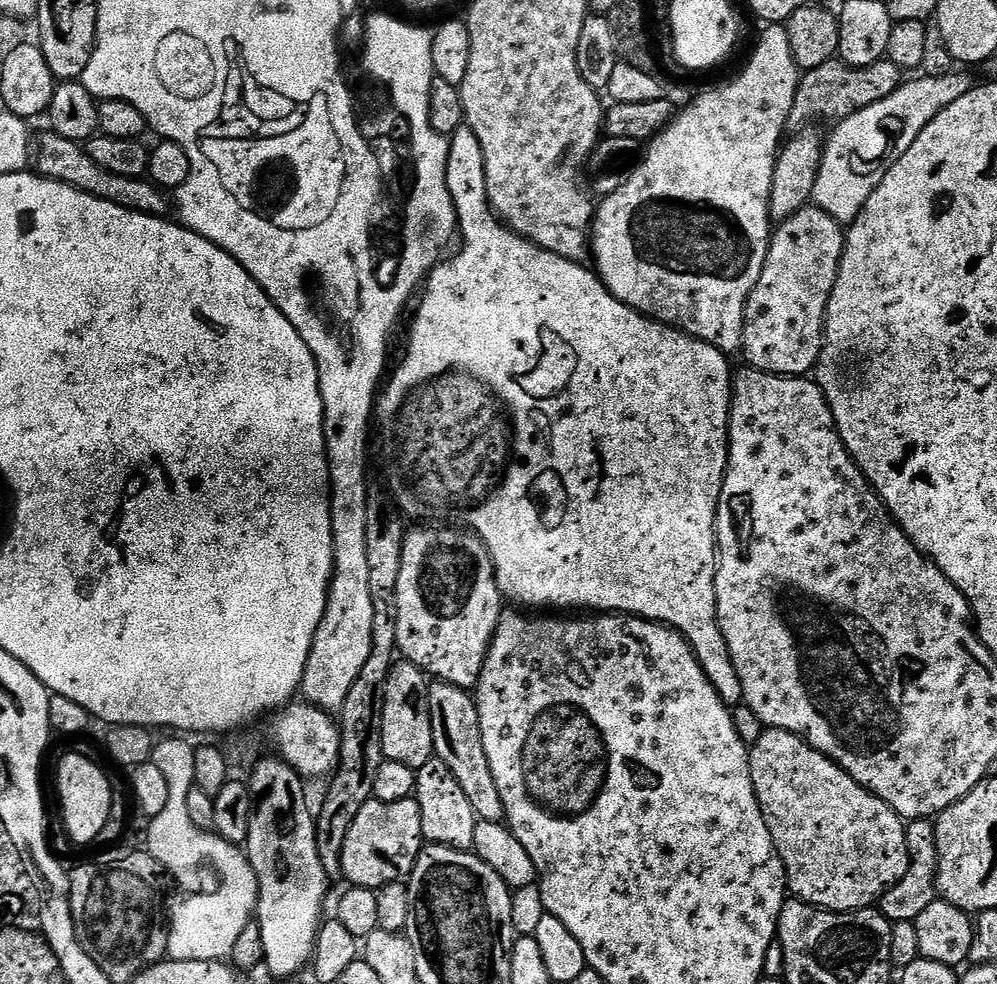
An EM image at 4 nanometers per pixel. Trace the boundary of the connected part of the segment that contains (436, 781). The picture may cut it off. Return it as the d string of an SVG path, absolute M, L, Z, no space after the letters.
M433 758L416 769L414 798L420 807L422 834L428 844L445 844L465 850L472 848L478 817L474 806L470 806L470 798L466 798L466 790L458 786L458 778L454 778L446 762Z

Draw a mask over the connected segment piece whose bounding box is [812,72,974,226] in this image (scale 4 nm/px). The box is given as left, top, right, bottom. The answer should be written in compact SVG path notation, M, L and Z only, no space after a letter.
M960 72L945 76L924 76L921 80L901 83L882 102L866 106L853 116L839 121L827 137L824 157L818 170L818 182L812 191L815 207L830 214L842 226L850 226L866 206L870 194L888 173L888 167L918 138L918 134L940 111L962 98L974 87L974 80Z

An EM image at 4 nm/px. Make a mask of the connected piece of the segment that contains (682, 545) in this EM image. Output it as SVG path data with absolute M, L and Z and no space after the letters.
M453 143L448 156L448 188L453 198L453 205L456 207L457 222L459 224L459 239L464 239L464 245L460 248L457 256L449 255L443 262L436 264L431 269L432 277L423 285L424 297L420 300L420 309L416 312L416 317L412 320L412 333L408 336L408 357L400 364L396 376L389 375L374 407L374 432L380 435L380 468L384 471L384 480L387 491L394 501L395 507L409 521L412 522L460 522L465 520L467 527L474 530L480 541L488 548L488 553L492 559L492 570L496 577L496 585L500 587L500 595L505 601L513 600L513 605L523 606L528 610L560 610L556 608L584 608L580 610L595 610L600 614L627 614L629 616L639 616L641 620L654 620L662 624L667 624L670 628L675 628L688 645L692 647L692 653L696 660L704 668L704 673L708 676L708 681L714 686L714 690L720 699L729 706L738 705L744 699L742 682L734 670L734 662L730 658L730 650L726 646L726 638L722 638L720 623L716 617L716 511L720 501L720 491L724 485L724 471L728 469L728 417L732 411L732 385L734 383L733 369L728 369L729 357L725 353L718 351L714 346L702 342L693 336L687 336L678 328L673 328L671 324L661 324L660 321L644 315L642 312L635 312L630 306L626 306L600 281L591 267L583 268L583 263L567 260L550 250L540 248L532 244L516 232L512 231L507 224L503 223L499 216L492 210L488 202L488 191L486 190L486 178L483 171L477 170L484 163L484 155L478 146L471 146L464 152L462 145Z

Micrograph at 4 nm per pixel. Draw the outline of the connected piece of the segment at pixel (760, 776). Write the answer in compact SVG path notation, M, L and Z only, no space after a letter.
M768 728L756 740L756 745L751 745L748 761L750 762L750 774L754 782L756 797L760 808L764 811L764 819L768 821L768 829L772 835L774 846L784 863L784 875L786 888L797 900L803 900L805 904L812 904L816 908L827 908L830 912L855 912L858 908L867 908L875 905L880 897L888 891L892 885L897 884L906 874L908 869L908 843L904 833L906 824L901 816L890 805L882 802L872 792L868 792L845 769L840 767L835 760L819 752L817 748L810 747L801 736L787 732L781 728Z

